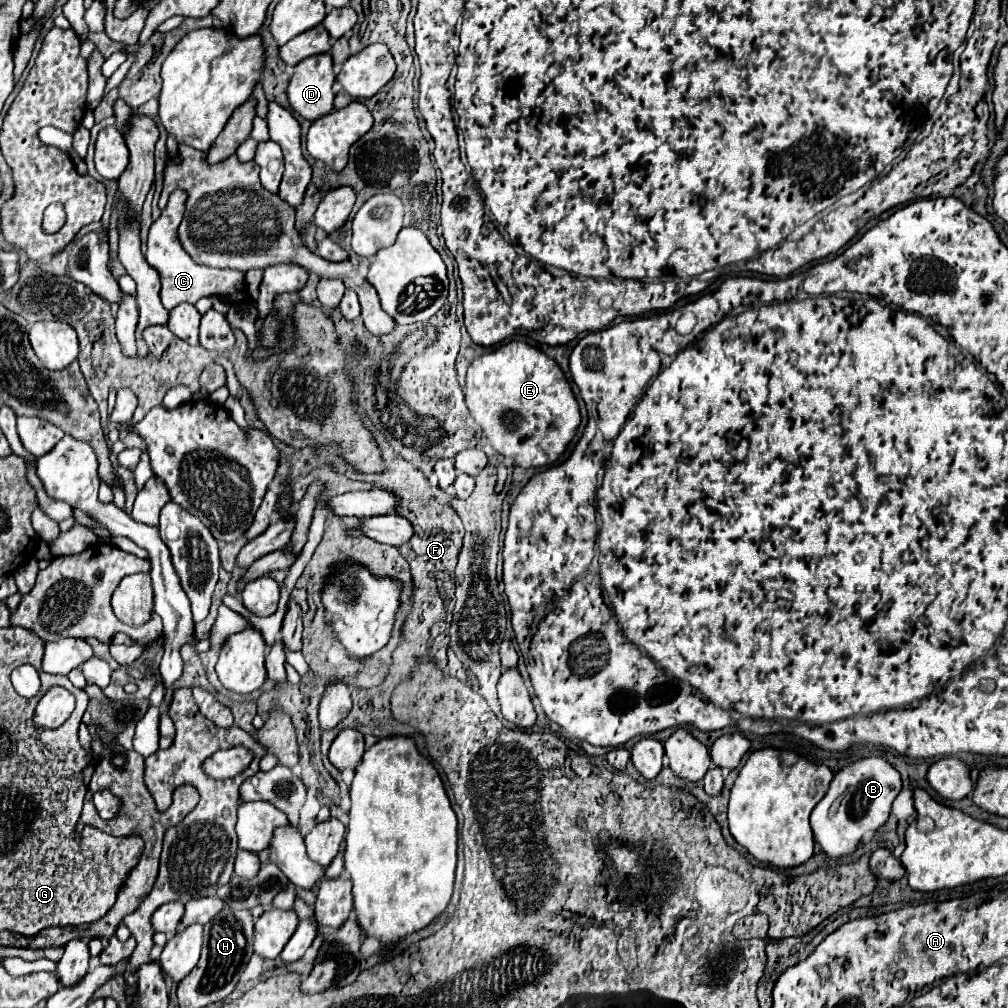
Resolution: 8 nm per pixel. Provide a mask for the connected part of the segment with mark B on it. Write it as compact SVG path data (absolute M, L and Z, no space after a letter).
M882 756L860 758L834 774L824 798L810 816L816 844L830 858L840 858L856 850L866 832L876 832L890 816L894 798L902 788L898 770Z

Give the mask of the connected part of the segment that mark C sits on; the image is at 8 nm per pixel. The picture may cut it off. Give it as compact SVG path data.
M174 190L170 194L168 206L162 210L160 218L152 222L150 232L148 232L146 262L160 274L160 280L162 280L162 290L160 290L162 306L166 310L172 310L174 306L178 306L182 302L196 304L204 296L218 296L218 298L224 298L226 302L232 302L232 304L250 302L252 298L250 298L250 294L246 290L246 276L244 276L244 272L238 272L238 270L216 270L216 268L200 266L180 246L176 230L178 230L178 226L182 222L184 210L186 210L186 192Z

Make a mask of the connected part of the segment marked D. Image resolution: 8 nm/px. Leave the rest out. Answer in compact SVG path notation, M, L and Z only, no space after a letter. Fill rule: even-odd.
M316 54L302 60L296 64L288 86L290 106L310 122L330 114L334 110L334 80L330 54Z

